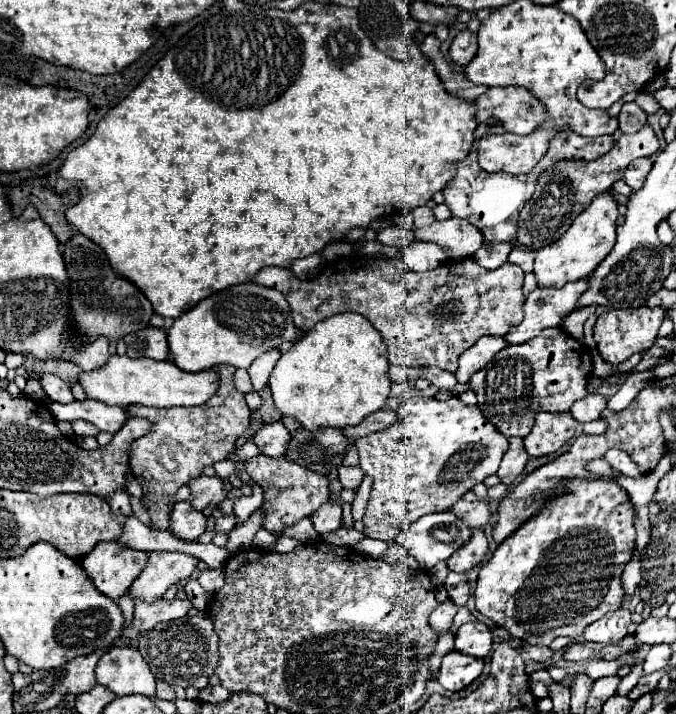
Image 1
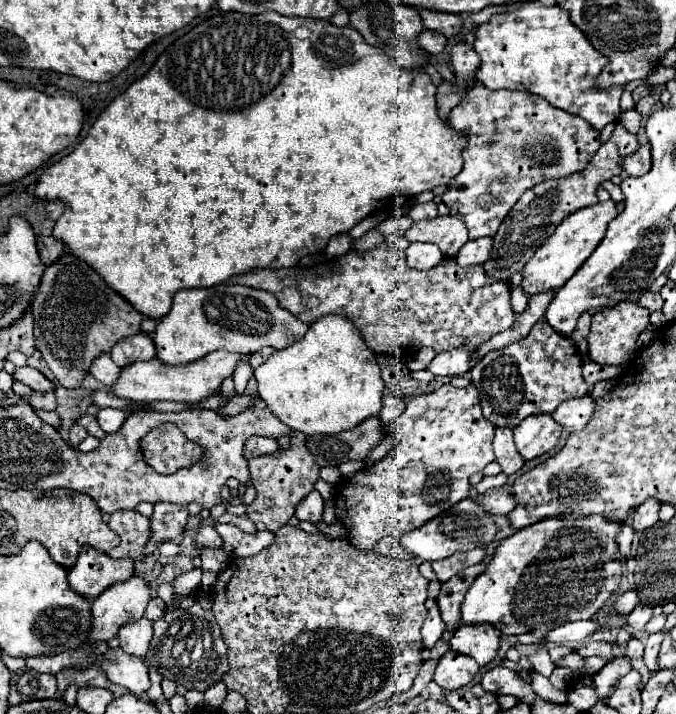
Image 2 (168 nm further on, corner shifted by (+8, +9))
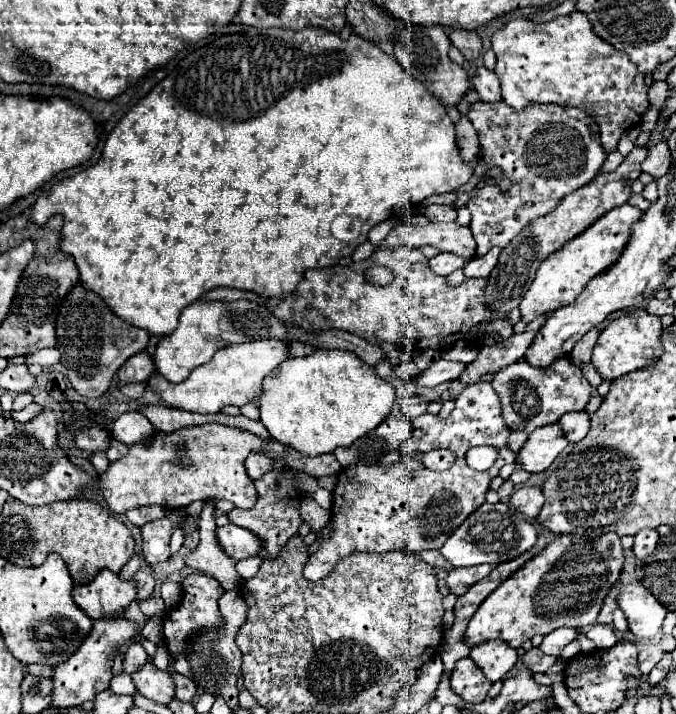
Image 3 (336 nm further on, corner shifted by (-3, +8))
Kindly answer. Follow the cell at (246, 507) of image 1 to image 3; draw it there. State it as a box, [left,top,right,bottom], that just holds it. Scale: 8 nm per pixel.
[217,523,259,561]

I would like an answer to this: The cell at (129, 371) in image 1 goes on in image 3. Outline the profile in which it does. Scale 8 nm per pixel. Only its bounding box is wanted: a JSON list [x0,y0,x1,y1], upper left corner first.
[147,339,287,413]

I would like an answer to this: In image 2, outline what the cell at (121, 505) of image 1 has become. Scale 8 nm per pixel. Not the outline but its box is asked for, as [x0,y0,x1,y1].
[108,510,150,560]

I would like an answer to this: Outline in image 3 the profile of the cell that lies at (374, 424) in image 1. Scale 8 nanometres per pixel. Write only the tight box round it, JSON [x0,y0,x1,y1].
[397,395,429,419]

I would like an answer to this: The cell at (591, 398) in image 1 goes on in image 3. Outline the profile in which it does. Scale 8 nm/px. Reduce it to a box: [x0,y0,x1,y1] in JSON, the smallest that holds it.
[559,411,591,443]

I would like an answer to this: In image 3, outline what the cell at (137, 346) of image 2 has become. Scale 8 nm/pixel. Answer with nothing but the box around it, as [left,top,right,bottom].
[117,351,155,383]

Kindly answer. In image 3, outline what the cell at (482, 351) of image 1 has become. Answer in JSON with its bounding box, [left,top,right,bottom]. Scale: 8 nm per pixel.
[413,361,465,387]

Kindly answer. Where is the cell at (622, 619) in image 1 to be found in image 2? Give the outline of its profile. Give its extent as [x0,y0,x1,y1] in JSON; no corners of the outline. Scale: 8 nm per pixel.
[544,620,598,644]

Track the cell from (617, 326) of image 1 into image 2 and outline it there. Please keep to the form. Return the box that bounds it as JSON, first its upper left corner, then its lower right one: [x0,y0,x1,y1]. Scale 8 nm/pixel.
[588,302,650,364]

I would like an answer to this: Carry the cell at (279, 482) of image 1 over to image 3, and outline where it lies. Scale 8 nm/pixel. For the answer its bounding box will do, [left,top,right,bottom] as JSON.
[227,467,307,557]

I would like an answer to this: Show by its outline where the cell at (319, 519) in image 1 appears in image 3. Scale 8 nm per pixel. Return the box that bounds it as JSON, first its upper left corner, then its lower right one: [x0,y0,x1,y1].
[299,497,331,533]

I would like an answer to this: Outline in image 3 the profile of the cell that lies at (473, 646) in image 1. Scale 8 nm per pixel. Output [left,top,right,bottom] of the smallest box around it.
[469,639,517,681]

